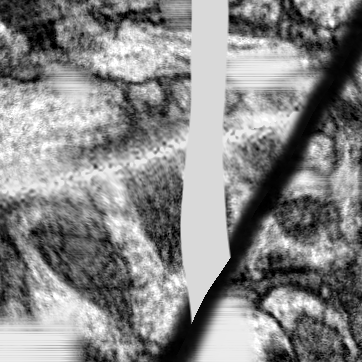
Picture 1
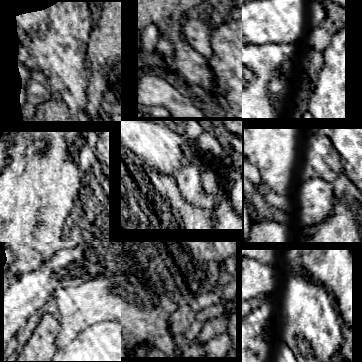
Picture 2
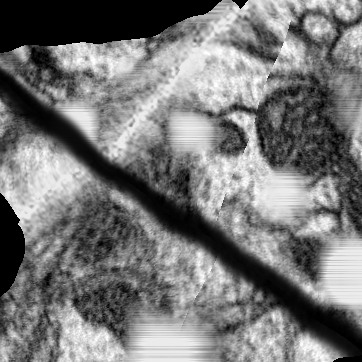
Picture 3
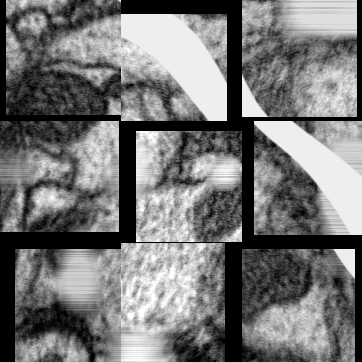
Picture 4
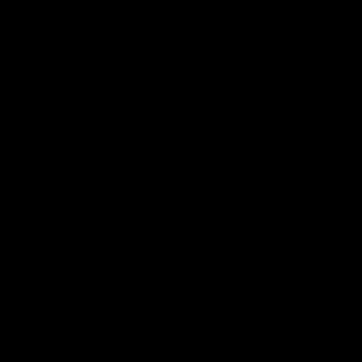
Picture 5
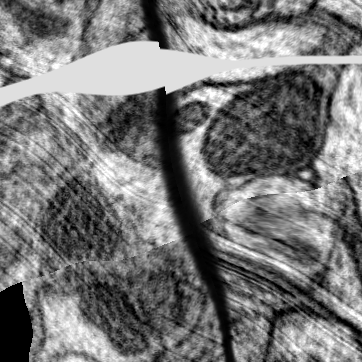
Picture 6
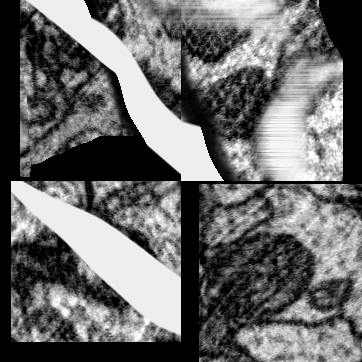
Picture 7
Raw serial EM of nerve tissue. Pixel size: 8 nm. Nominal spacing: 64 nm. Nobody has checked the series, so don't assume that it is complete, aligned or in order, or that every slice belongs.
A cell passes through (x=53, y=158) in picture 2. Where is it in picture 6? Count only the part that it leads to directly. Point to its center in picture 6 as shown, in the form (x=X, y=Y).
(x=24, y=196)

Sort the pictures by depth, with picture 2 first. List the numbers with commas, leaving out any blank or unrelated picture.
2, 6, 7, 3, 4, 1

